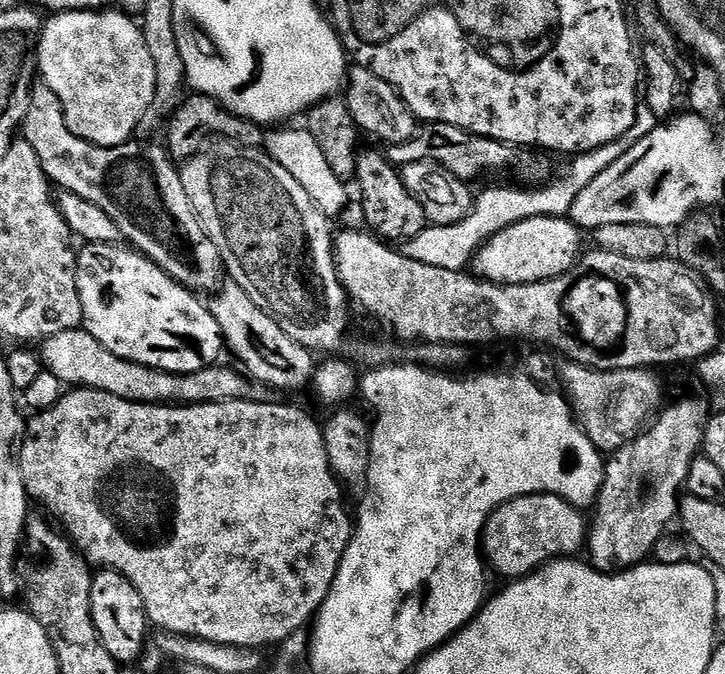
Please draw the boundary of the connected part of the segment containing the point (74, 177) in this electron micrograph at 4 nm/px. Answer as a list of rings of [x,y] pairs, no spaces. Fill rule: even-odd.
[[[43,82],[33,83],[22,139],[34,146],[42,170],[57,189],[78,194],[78,198],[86,198],[86,202],[106,210],[121,237],[140,255],[153,260],[170,279],[197,294],[215,293],[225,283],[218,246],[210,242],[194,214],[194,206],[190,206],[190,198],[186,198],[180,168],[161,145],[159,148],[156,144],[129,142],[103,148],[78,138],[66,126],[58,94]]]

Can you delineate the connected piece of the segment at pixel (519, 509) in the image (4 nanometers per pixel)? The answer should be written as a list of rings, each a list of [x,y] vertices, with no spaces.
[[[549,492],[514,498],[488,515],[482,537],[483,559],[491,571],[493,568],[498,575],[505,576],[505,581],[523,580],[545,564],[585,551],[590,524],[584,516],[581,509]]]

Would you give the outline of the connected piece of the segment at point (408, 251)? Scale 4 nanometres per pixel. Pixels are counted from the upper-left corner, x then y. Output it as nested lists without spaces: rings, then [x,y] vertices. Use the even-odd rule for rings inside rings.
[[[647,106],[637,107],[636,121],[622,138],[618,138],[612,144],[598,146],[598,150],[581,152],[575,157],[576,160],[568,168],[565,176],[557,175],[547,182],[532,186],[525,190],[520,188],[488,188],[484,193],[475,197],[472,213],[462,222],[450,226],[429,226],[418,234],[418,238],[407,241],[402,251],[405,256],[414,258],[414,262],[426,262],[426,266],[442,266],[442,270],[465,271],[471,265],[476,252],[492,236],[518,222],[526,222],[530,218],[546,218],[547,216],[567,217],[574,204],[574,200],[582,190],[602,174],[608,166],[613,166],[631,147],[642,138],[646,138],[658,125],[658,118]],[[528,191],[528,192],[523,192]]]

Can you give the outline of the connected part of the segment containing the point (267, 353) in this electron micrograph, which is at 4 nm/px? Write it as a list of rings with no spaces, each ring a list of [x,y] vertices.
[[[225,283],[211,297],[210,307],[220,333],[224,336],[227,351],[232,351],[241,360],[239,363],[251,379],[273,390],[300,388],[303,384],[305,387],[311,381],[314,371],[313,353],[294,342],[294,338],[290,338],[290,334],[286,334],[274,318],[270,318],[267,312],[252,301],[250,294],[246,294],[242,286]]]

